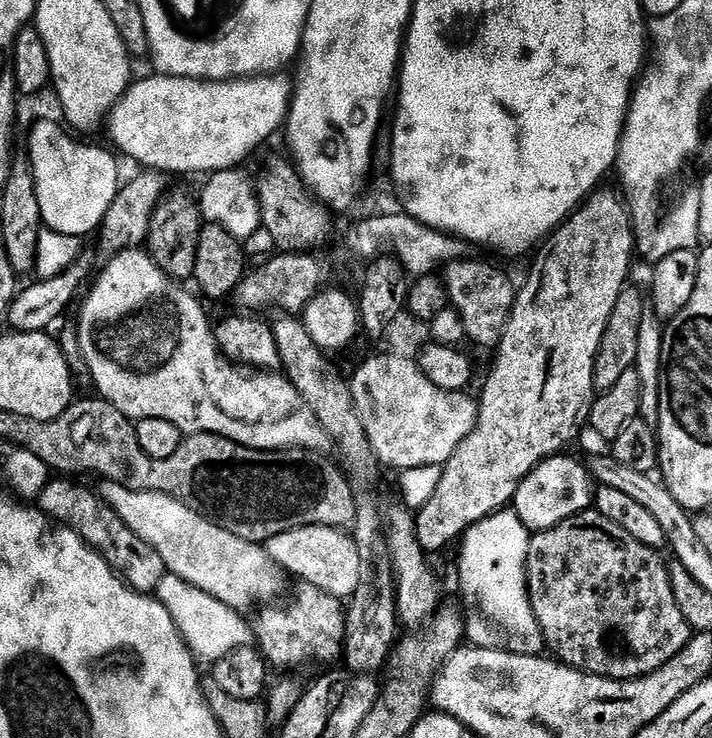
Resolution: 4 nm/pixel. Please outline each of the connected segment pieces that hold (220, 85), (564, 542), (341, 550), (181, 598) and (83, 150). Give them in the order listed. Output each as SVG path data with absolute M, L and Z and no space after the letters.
M271 73L267 76L241 77L239 80L200 80L192 76L163 76L150 75L144 80L137 79L128 92L113 108L108 118L110 134L117 146L134 161L142 164L148 170L158 171L162 174L213 174L215 172L231 170L233 171L238 163L244 161L256 148L260 147L266 140L270 139L279 129L283 129L287 117L290 113L290 105L294 98L294 84L286 78L285 73Z
M597 510L589 511L586 519L596 525L587 524L584 518L573 518L566 524L559 524L557 528L548 528L531 537L528 565L536 568L536 565L540 563L540 588L544 591L540 596L540 601L538 598L534 604L536 617L540 620L543 633L556 643L556 648L560 651L559 659L563 663L598 676L608 676L611 680L639 680L640 677L649 676L654 670L666 666L666 662L670 662L686 647L694 633L676 601L676 594L672 589L672 573L669 565L667 563L664 565L663 555L659 551L643 545L642 542L636 541L634 537L624 532L622 526L605 522L606 519Z
M302 526L270 538L266 547L272 559L289 573L298 572L317 589L345 598L354 595L360 588L360 556L352 552L353 541L348 541L344 535L343 531L326 526Z
M165 575L161 580L158 596L176 617L176 625L180 628L184 641L195 649L201 661L217 662L251 641L248 639L251 638L252 632L237 609L223 604L218 598L206 594L192 584L187 584L184 580L179 580L174 575Z
M44 120L36 129L32 132L32 170L36 178L36 200L35 203L38 205L40 210L40 220L46 224L49 229L53 232L61 232L63 235L70 235L76 237L87 237L87 232L92 232L101 227L106 218L106 214L111 210L112 204L115 203L117 197L122 191L122 181L120 182L120 164L107 152L104 148L95 148L92 144L79 144L76 140L71 140L62 129L56 124L51 124L50 121Z

